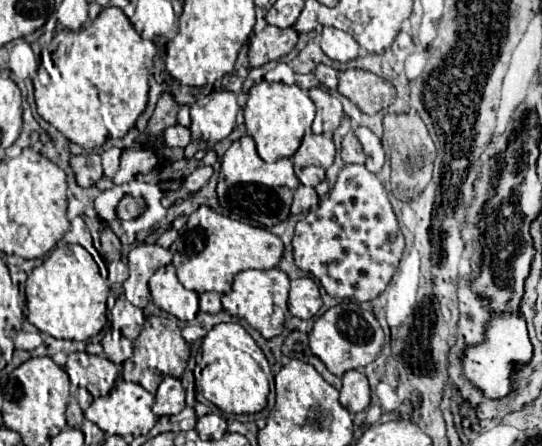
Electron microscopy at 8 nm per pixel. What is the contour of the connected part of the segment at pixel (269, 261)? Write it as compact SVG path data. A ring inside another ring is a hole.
M200 206L196 212L190 214L186 226L180 230L180 238L170 248L174 252L174 260L170 264L174 264L180 282L188 290L194 290L198 294L202 292L228 294L238 272L250 268L256 270L276 268L284 252L282 240L272 232L247 221L214 212L208 206Z

